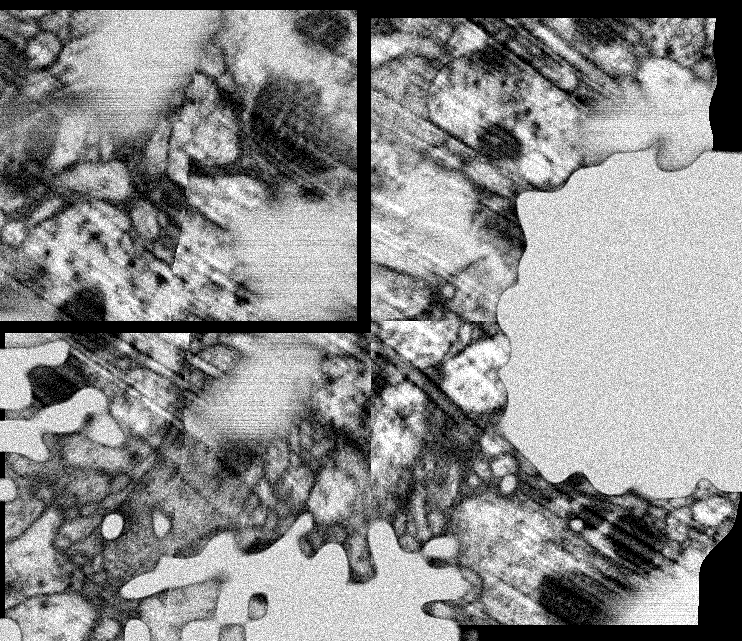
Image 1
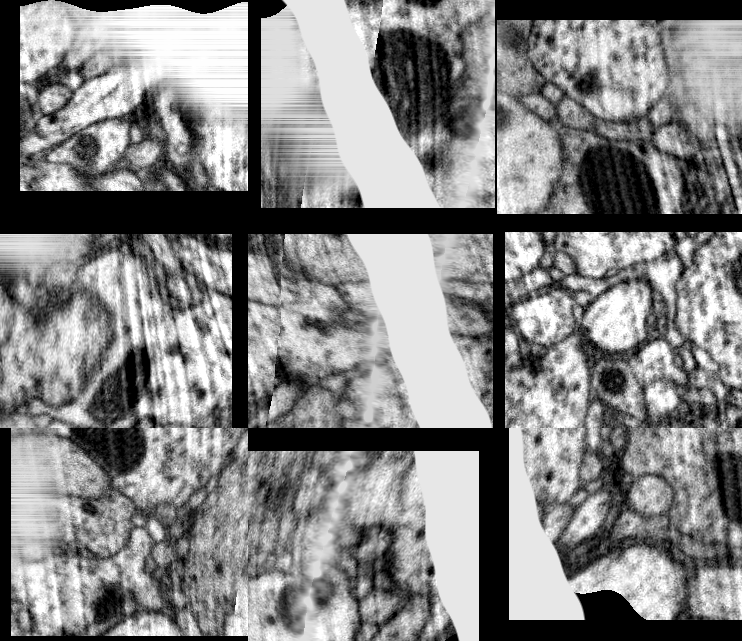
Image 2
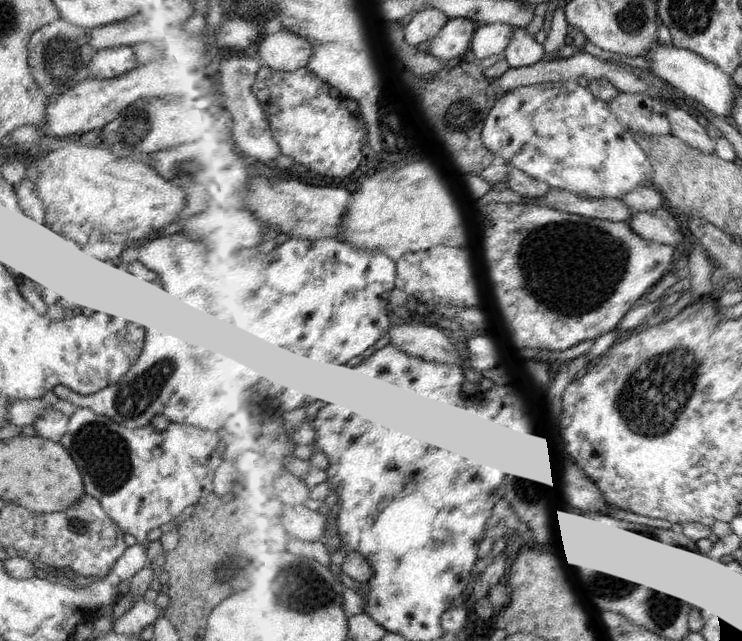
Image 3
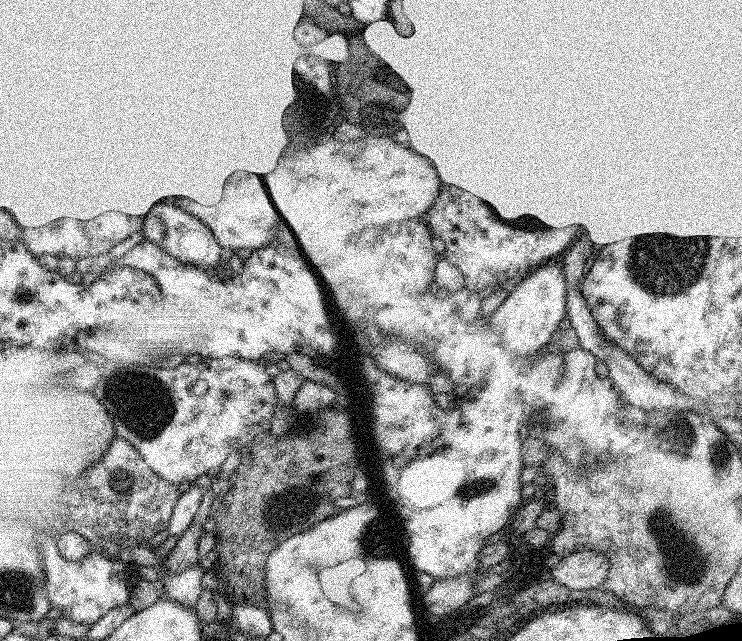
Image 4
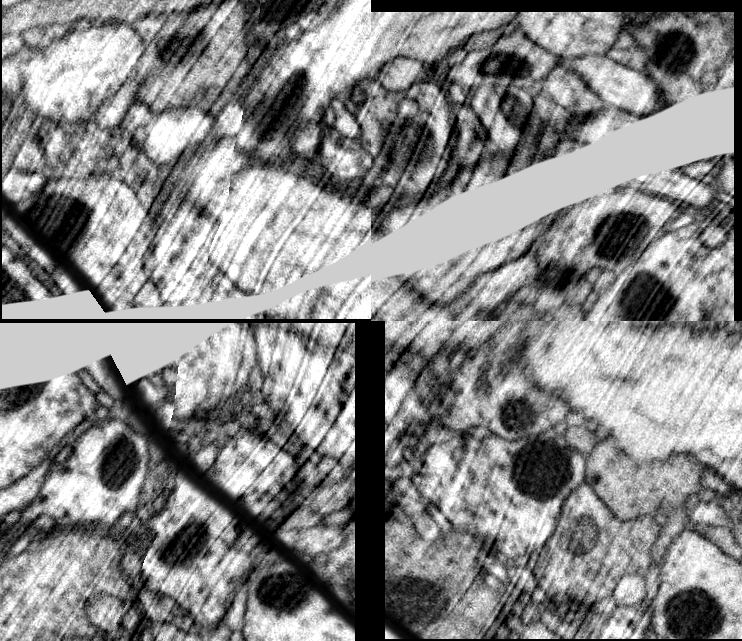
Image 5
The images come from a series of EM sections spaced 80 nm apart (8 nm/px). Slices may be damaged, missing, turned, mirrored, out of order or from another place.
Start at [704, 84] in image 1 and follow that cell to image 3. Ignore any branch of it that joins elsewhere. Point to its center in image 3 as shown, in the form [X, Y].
[702, 82]

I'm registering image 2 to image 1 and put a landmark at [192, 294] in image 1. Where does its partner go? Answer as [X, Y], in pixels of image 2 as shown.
[259, 366]

